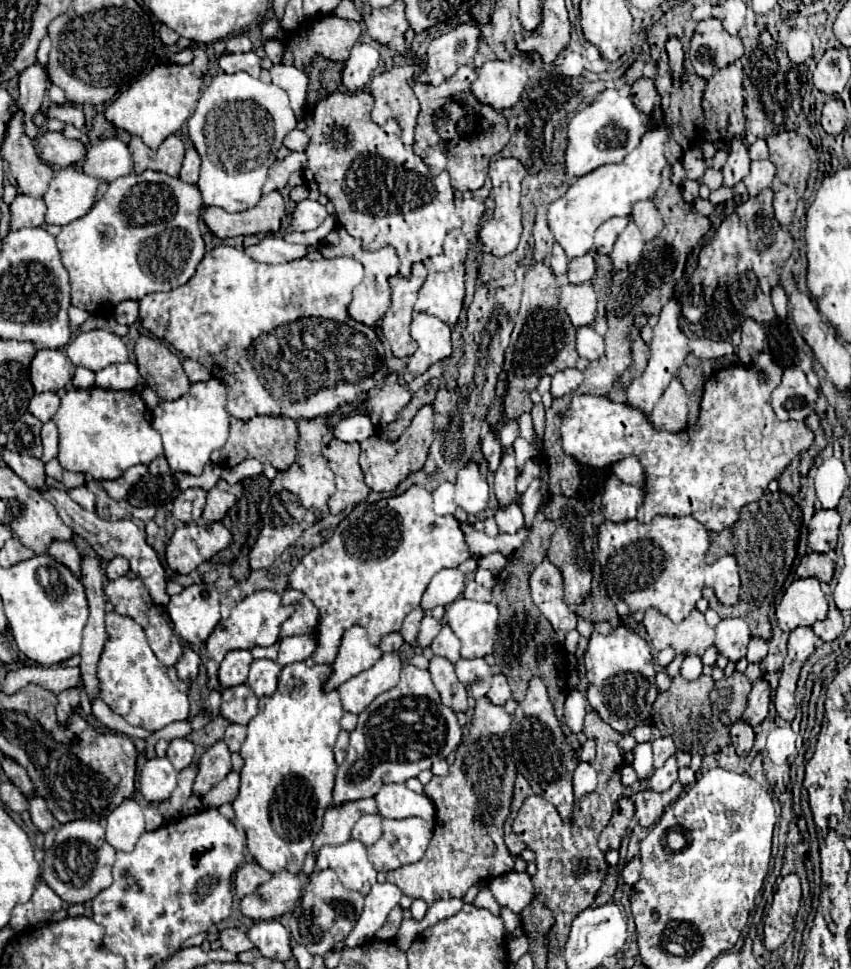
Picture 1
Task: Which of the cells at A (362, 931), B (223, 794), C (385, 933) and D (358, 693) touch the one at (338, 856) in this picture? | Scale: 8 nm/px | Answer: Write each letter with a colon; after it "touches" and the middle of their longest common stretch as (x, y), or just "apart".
A: touches (370, 889)
B: apart
C: apart
D: apart

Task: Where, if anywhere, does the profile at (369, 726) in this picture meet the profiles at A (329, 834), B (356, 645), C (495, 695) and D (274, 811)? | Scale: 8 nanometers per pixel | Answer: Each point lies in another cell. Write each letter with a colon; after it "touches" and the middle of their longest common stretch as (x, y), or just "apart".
A: touches (352, 800)
B: apart
C: apart
D: touches (333, 785)

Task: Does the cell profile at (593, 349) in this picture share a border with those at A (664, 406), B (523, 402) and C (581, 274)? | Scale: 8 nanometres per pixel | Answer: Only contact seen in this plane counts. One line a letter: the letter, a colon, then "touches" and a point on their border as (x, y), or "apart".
A: apart
B: touches (575, 343)
C: apart

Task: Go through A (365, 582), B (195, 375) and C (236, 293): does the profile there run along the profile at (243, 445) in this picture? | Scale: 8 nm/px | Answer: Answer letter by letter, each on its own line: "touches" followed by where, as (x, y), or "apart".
A: apart
B: apart
C: touches (267, 414)

